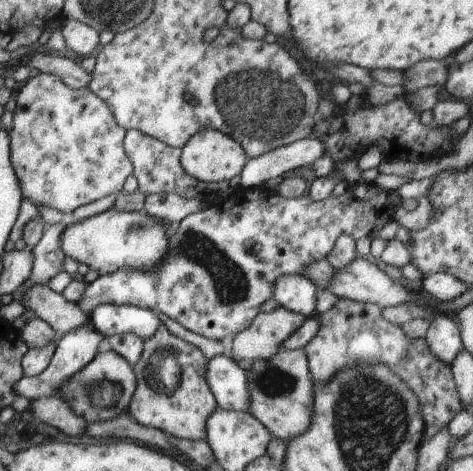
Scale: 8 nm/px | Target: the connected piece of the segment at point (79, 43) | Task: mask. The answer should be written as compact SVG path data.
M63 21L62 35L66 45L65 53L69 55L83 55L83 58L87 58L95 55L93 51L99 47L99 33L82 21Z

